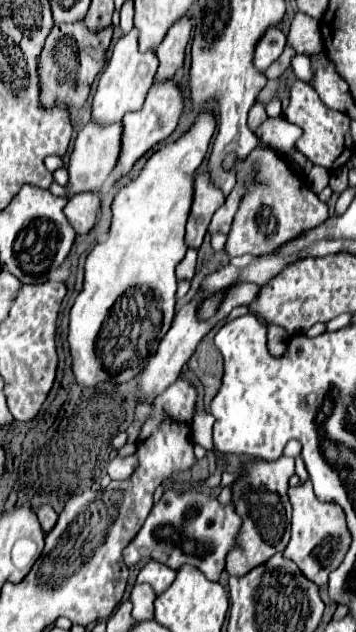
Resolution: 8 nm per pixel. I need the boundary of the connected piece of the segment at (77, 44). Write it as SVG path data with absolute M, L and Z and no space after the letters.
M83 21L73 25L55 25L45 41L43 55L41 55L41 67L39 67L41 85L51 85L53 97L61 103L85 103L97 73L105 65L111 33L113 33L113 27L107 27L91 35L85 29Z

